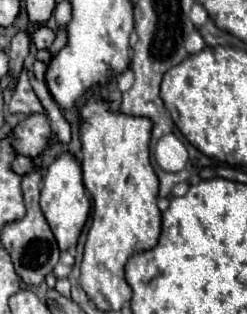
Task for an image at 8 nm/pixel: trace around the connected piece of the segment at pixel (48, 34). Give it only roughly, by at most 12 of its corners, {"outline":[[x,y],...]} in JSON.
{"outline":[[40,25],[32,33],[36,49],[50,49],[54,31]]}

